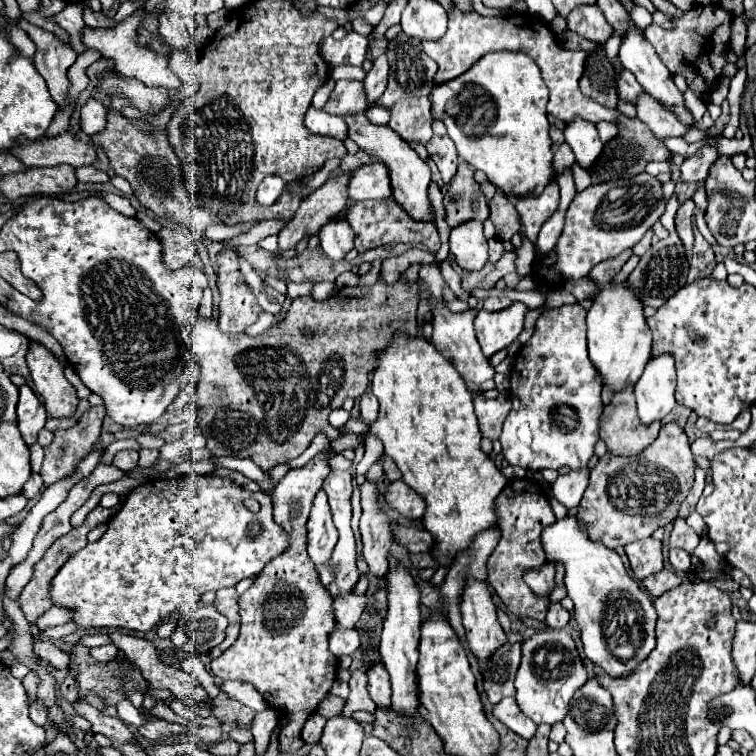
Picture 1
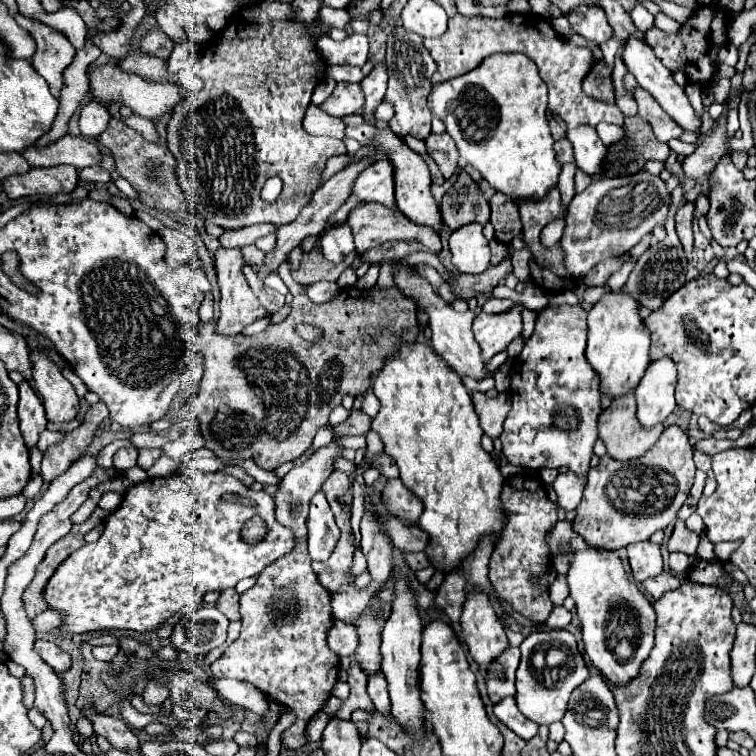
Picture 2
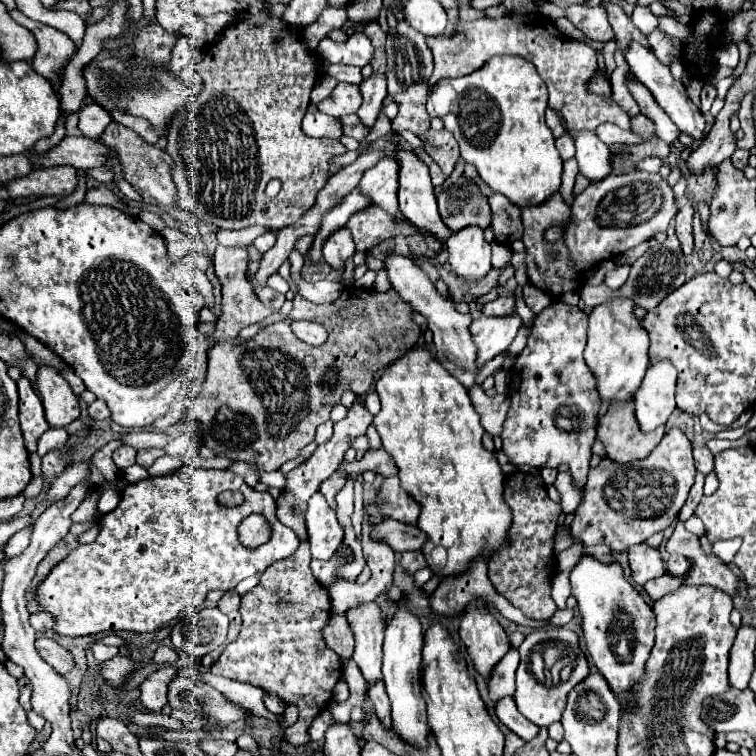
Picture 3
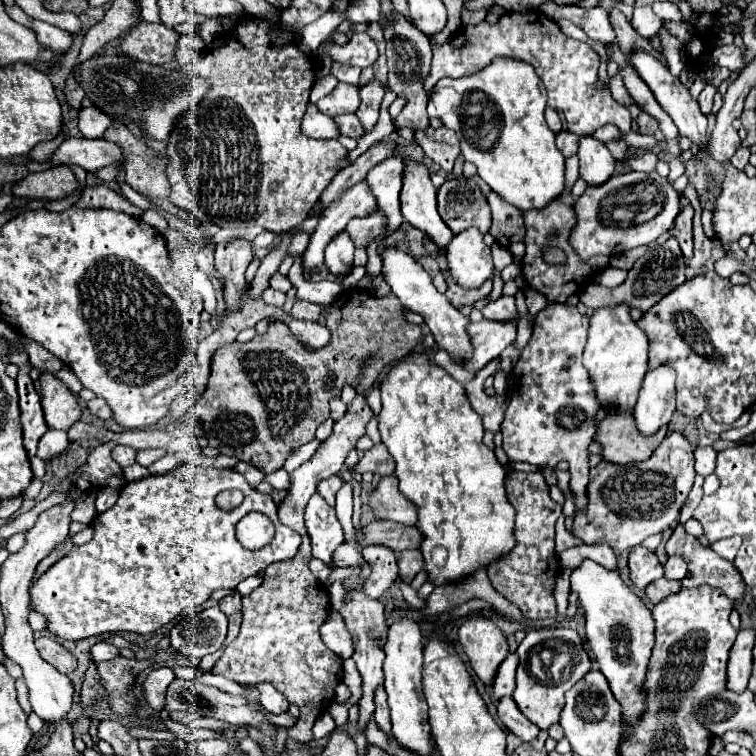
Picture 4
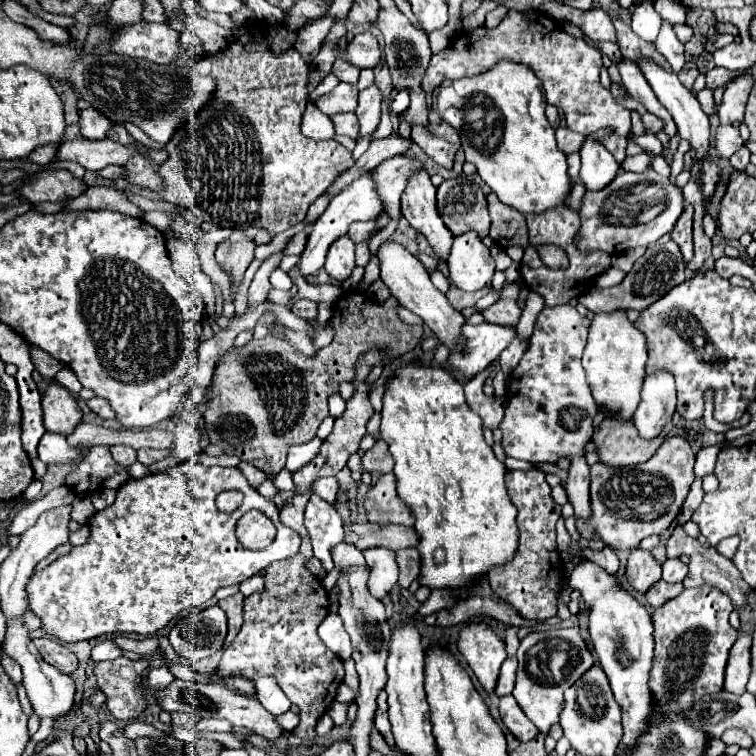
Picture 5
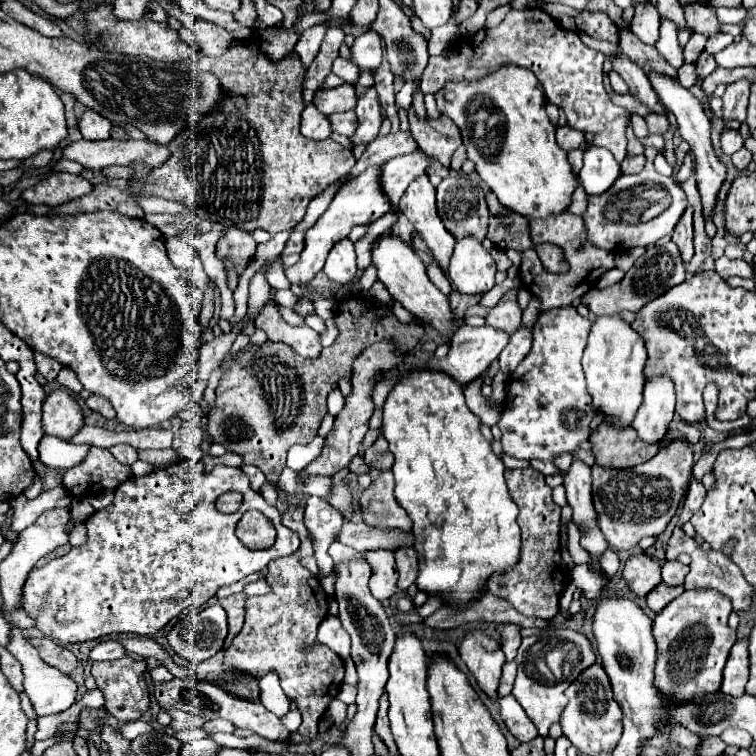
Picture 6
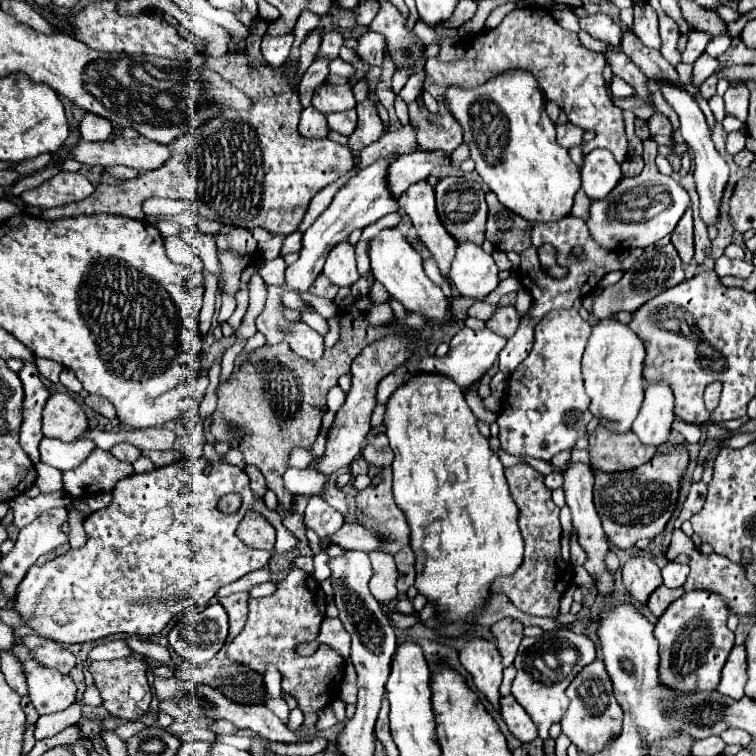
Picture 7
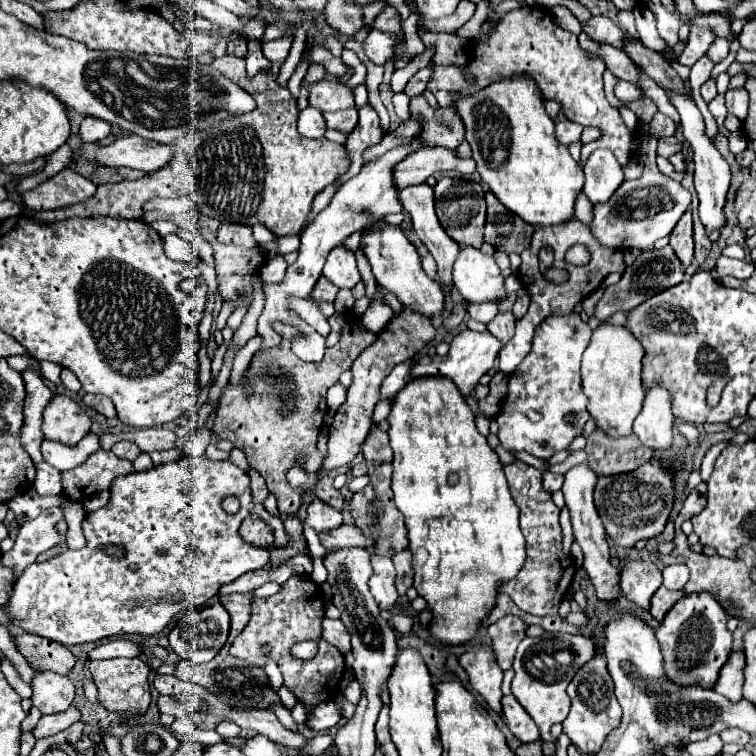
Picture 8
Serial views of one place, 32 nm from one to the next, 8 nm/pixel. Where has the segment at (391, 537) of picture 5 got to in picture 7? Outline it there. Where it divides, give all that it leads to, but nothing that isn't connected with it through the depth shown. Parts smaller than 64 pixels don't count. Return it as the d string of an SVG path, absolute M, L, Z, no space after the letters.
M346 522L340 532L334 534L334 544L340 544L350 550L364 550L372 552L380 548L382 538L378 534L372 534L372 530L360 526L358 522Z

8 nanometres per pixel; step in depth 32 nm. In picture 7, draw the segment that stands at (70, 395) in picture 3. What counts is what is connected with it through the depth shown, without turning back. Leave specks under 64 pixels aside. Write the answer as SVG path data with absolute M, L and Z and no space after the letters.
M66 392L50 394L44 406L42 432L44 436L58 438L62 442L74 442L88 428L84 410Z

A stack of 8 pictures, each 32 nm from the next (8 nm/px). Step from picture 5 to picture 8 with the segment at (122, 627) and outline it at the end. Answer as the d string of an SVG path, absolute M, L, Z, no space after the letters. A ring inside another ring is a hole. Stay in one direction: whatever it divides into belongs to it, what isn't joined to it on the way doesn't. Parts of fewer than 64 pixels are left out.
M184 456L148 472L120 476L112 482L108 506L90 512L82 522L88 544L80 550L66 550L64 554L42 564L34 562L28 566L12 588L6 610L16 626L66 646L96 642L114 634L160 634L170 618L180 610L204 606L212 596L218 594L220 586L268 564L268 550L254 548L236 534L242 518L248 514L258 514L266 524L272 526L276 548L284 548L288 542L292 542L282 526L280 516L272 516L262 504L252 502L248 474L230 462L212 462L204 456ZM226 496L240 498L240 510L236 514L226 514L220 508L220 502ZM102 546L122 546L124 554L120 558L110 556L102 550Z

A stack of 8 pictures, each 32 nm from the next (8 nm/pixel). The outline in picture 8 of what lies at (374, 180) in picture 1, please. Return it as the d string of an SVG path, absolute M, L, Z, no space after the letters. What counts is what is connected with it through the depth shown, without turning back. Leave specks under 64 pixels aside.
M420 148L394 166L392 180L396 190L402 192L410 184L426 182L436 172L450 172L450 170L462 174L474 172L474 160L472 158L460 160L456 158L454 150L446 148Z

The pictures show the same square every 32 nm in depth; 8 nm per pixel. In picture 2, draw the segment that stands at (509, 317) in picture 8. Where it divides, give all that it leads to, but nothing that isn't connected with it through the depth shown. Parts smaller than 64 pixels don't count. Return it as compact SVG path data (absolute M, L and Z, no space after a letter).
M488 298L484 302L482 310L488 312L488 314L500 314L500 312L506 312L512 306L514 306L514 302L512 300L506 300L506 298Z

